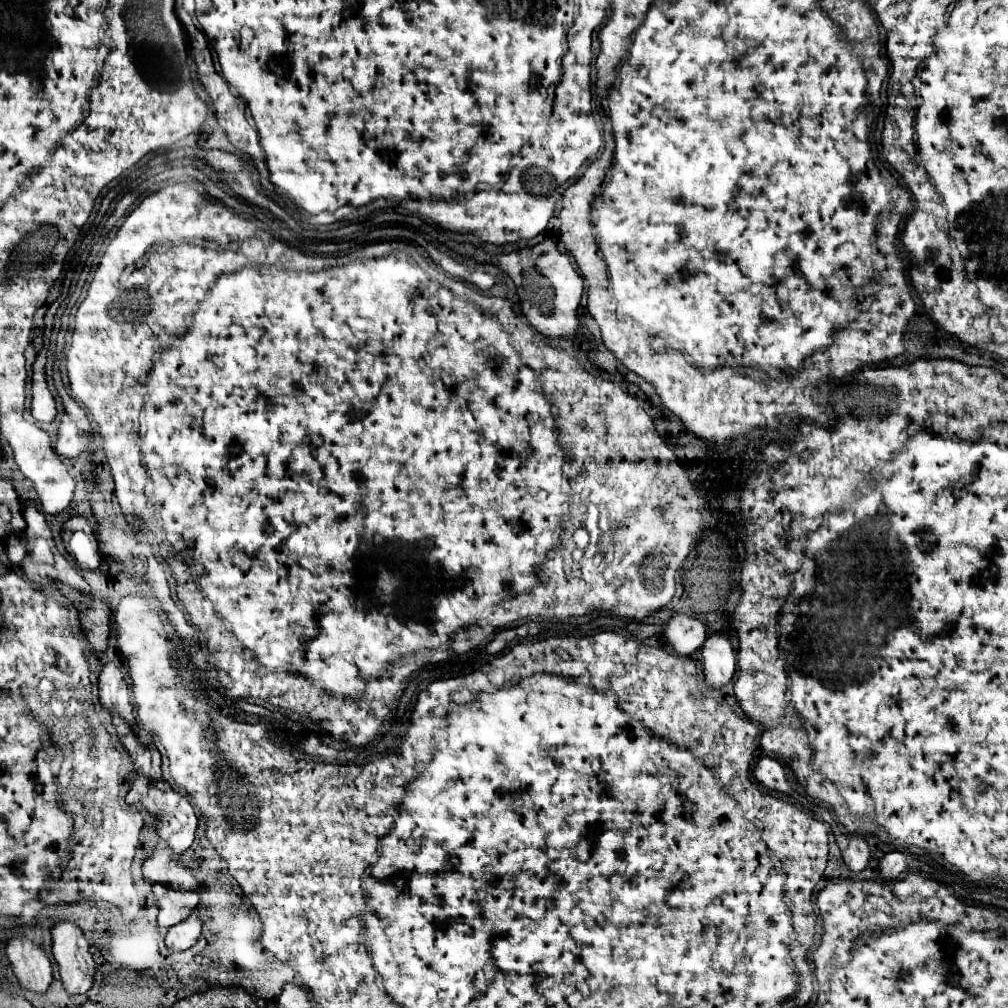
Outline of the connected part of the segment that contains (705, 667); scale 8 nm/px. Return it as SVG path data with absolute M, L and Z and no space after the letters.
M714 633L702 647L702 673L708 689L722 689L734 677L736 655L726 633Z

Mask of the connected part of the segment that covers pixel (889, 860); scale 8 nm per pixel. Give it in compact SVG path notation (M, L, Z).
M898 851L886 853L880 861L880 877L884 881L894 881L908 869L908 863L910 863L910 857L904 853L898 853Z

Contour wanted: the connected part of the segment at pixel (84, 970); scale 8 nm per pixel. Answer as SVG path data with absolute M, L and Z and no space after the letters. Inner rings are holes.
M60 921L52 929L54 959L60 967L62 985L68 995L82 995L94 983L96 963L88 951L84 933L72 921Z

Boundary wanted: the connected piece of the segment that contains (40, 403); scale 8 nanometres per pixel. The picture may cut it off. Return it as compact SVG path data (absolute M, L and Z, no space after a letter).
M40 353L34 363L34 375L32 375L32 417L40 423L52 423L56 419L56 399L50 393L46 385L46 373L44 373L46 357Z

